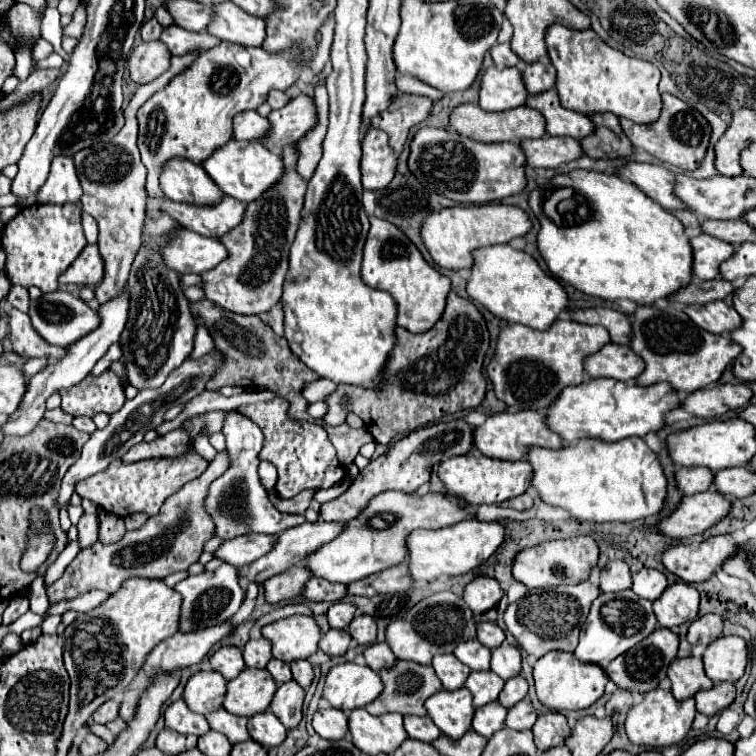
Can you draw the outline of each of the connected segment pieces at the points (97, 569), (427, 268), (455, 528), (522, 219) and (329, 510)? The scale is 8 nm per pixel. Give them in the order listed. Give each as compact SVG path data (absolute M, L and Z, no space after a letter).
M227 451L217 453L215 461L209 463L207 471L199 479L193 479L191 483L187 483L183 491L177 491L175 495L171 495L171 499L163 503L163 511L159 511L159 515L155 517L149 517L141 529L125 533L125 537L113 545L103 545L97 541L95 545L83 549L69 563L63 577L47 589L49 601L57 603L63 599L73 599L91 589L115 593L123 583L123 579L129 579L129 577L163 579L171 573L185 571L189 565L197 563L203 553L205 541L215 537L215 523L211 515L205 511L207 491L209 491L209 485L217 477L221 477L223 471L227 471L229 467L231 467L229 453Z
M371 217L369 221L371 221L371 229L365 243L363 271L361 271L363 281L395 297L399 305L397 325L407 327L415 333L431 329L431 325L435 325L437 319L443 315L451 281L423 259L421 251L409 241L409 237L401 229L377 217Z
M477 519L459 521L455 525L431 531L431 529L419 529L411 533L409 545L409 571L415 581L435 581L443 575L455 577L473 571L481 563L485 563L497 547L505 541L505 527L501 523L485 523Z
M463 205L463 207L449 207L435 215L429 215L423 223L423 241L433 257L433 261L451 271L471 269L473 267L473 251L487 245L509 243L515 237L523 237L531 231L531 219L525 211L515 205Z
M461 419L441 421L435 425L427 425L427 427L411 431L401 441L397 441L385 455L371 461L357 475L357 481L353 481L351 487L343 495L321 505L321 519L323 521L351 521L367 507L369 499L373 499L375 495L385 493L385 491L415 493L415 489L419 485L429 481L433 465L441 463L447 457L447 453L449 453L449 457L469 453L469 447L473 445L473 433L475 433L475 427L471 427L469 423L465 423Z

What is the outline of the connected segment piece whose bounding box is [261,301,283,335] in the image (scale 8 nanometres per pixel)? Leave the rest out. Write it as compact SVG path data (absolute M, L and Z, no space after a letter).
M279 301L275 307L271 307L265 315L261 315L261 319L263 319L277 335L283 335L283 305L281 305L281 301Z

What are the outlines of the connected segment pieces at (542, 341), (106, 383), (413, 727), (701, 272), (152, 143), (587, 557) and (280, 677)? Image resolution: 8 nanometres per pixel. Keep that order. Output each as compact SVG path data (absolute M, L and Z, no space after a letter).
M559 319L547 331L529 329L525 325L507 325L497 339L497 353L487 367L487 375L493 381L495 395L509 407L535 411L549 409L565 387L585 381L583 359L601 351L609 341L605 327L583 325L577 321Z
M107 369L99 377L85 377L81 383L71 389L59 389L61 409L69 415L87 415L97 413L115 413L125 403L123 387L119 387L117 375Z
M405 717L405 731L411 739L423 743L431 743L441 735L437 725L431 721L431 717Z
M699 233L697 237L693 237L691 247L693 247L693 255L695 255L693 275L703 281L717 279L719 265L735 253L735 247L731 243L725 243L725 241L711 237L707 233Z
M223 41L219 47L201 53L187 71L173 77L165 89L157 91L137 111L139 151L149 171L147 193L163 199L165 193L159 187L159 175L169 159L181 157L201 165L233 137L233 117L237 113L257 109L265 103L271 89L285 91L291 87L305 67L309 67L309 61L303 59L299 45L269 53L263 47L239 47L237 43Z
M571 537L565 541L545 541L531 549L521 551L513 563L513 577L527 587L555 587L555 585L573 585L583 579L589 579L591 569L597 565L599 547L591 537Z
M271 659L271 661L267 663L267 671L273 675L273 679L275 679L279 685L293 679L293 677L291 677L291 669L289 669L289 663L279 661L279 659Z

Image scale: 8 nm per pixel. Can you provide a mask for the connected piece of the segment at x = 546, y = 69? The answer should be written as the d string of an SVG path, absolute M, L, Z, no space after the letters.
M543 61L543 63L533 63L533 65L525 65L525 71L523 71L523 79L527 83L527 91L531 95L539 95L543 91L549 91L555 87L555 79L557 79L557 73L555 73L555 67L549 63L549 61Z

